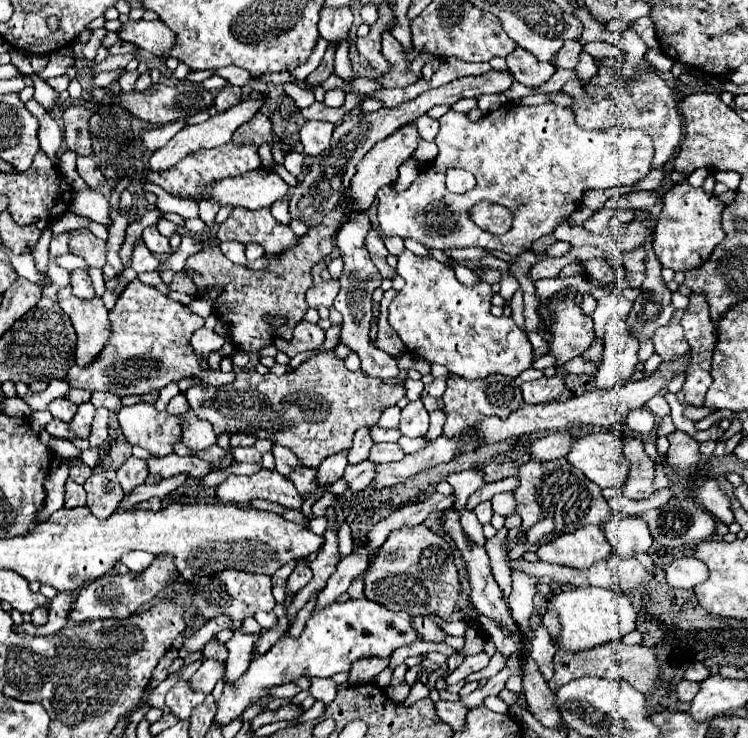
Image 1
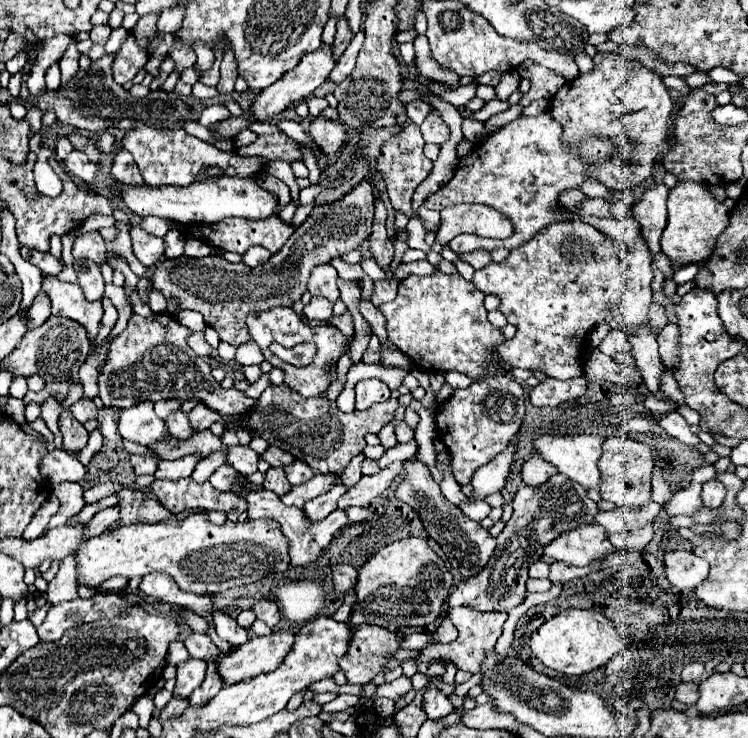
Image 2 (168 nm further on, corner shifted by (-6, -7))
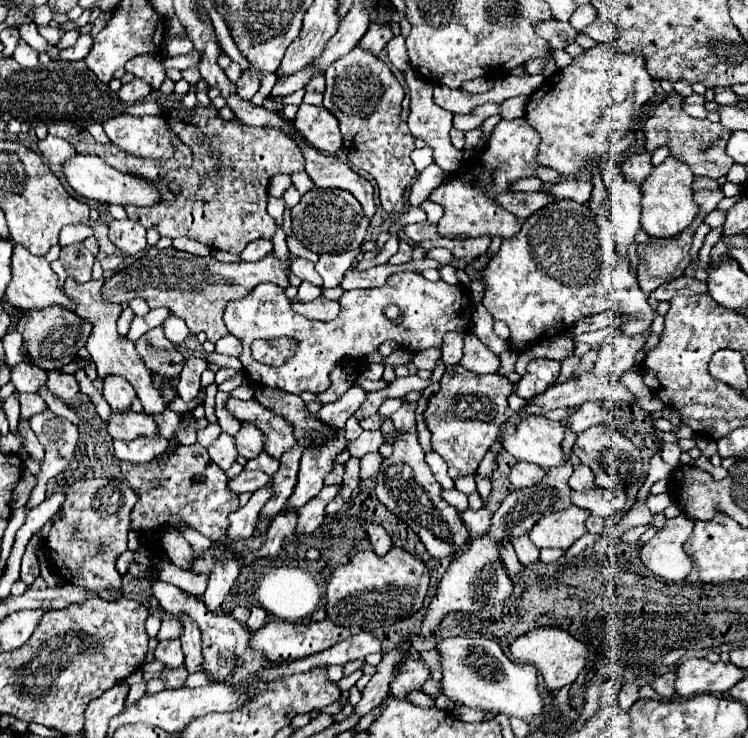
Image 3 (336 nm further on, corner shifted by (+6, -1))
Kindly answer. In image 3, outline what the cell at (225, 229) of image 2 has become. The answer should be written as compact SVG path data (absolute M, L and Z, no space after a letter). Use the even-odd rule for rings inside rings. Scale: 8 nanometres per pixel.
M160 98L158 104L162 104L166 110L164 116L168 120L168 126L172 126L172 130L176 130L176 136L182 142L186 142L186 146L192 150L194 162L190 168L170 170L164 178L160 178L160 182L156 182L156 186L160 186L160 194L164 202L150 208L124 206L128 218L136 220L144 228L158 230L160 236L166 236L172 240L178 236L186 236L206 244L208 248L224 250L230 254L240 254L246 248L246 244L250 244L252 240L272 238L276 232L276 222L266 212L268 184L276 174L294 174L304 170L304 156L300 154L300 148L296 146L296 142L292 142L292 138L288 138L284 130L274 130L268 126L262 126L260 130L256 130L256 126L244 126L244 122L236 122L236 118L222 120L218 110L212 104L210 106L196 104L192 110L184 108L178 100L168 100L168 98ZM168 182L182 184L182 192L178 196L172 194L168 190Z

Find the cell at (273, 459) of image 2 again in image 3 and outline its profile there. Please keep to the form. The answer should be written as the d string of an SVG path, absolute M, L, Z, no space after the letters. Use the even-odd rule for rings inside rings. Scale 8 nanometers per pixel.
M248 422L242 424L242 428L234 436L234 440L236 440L238 454L244 456L244 458L256 458L264 450L264 436L262 436L262 432L256 426L248 424Z

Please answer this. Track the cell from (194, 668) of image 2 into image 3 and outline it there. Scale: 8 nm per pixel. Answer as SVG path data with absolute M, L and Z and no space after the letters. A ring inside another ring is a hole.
M162 640L156 648L156 660L164 662L168 668L178 668L184 664L184 652L180 648L180 640Z

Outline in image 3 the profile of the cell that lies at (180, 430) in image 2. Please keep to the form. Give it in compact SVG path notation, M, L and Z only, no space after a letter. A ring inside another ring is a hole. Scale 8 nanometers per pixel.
M68 276L66 282L64 282L64 292L68 294L68 298L72 298L72 302L76 302L76 310L74 310L74 312L94 324L94 330L92 330L92 334L90 334L90 338L88 338L88 344L86 344L86 350L90 352L90 356L92 356L92 360L94 360L94 364L96 364L96 370L98 370L98 376L100 376L100 378L104 378L104 376L110 374L110 372L124 376L124 378L134 386L134 390L136 390L140 402L142 402L144 410L146 410L146 412L160 414L160 412L164 412L168 406L164 406L164 400L160 398L160 390L152 384L152 374L150 374L150 370L144 366L140 354L136 352L134 342L120 338L120 334L118 334L118 330L116 330L116 322L118 322L118 316L120 316L120 312L122 312L122 306L120 306L120 304L108 304L108 302L102 298L102 294L100 294L102 286L104 286L104 280L90 280L90 282L86 282L86 284L78 284L78 282L74 282L74 278L70 278L70 276Z

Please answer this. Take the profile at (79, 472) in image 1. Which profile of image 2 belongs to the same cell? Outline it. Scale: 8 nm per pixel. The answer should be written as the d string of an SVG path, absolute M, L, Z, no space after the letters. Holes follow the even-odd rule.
M54 450L54 452L46 454L44 460L40 462L40 474L46 480L50 480L52 484L60 484L60 482L80 482L88 474L88 468L84 464L80 464L68 452Z

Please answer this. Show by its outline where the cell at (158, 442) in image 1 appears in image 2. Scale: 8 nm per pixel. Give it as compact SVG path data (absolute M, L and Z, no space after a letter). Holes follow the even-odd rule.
M152 402L136 404L128 410L122 410L118 432L124 440L130 440L142 446L152 446L152 444L158 444L160 440L170 438L166 422L156 416Z

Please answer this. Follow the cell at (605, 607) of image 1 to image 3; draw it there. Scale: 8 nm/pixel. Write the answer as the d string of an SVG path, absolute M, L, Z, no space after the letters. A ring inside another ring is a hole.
M536 628L536 630L530 630L528 634L516 638L510 644L510 652L518 662L534 666L542 674L544 686L550 692L558 692L560 688L564 688L576 680L576 676L580 674L580 670L586 664L588 648L580 640L572 638L568 632L564 632L560 628Z

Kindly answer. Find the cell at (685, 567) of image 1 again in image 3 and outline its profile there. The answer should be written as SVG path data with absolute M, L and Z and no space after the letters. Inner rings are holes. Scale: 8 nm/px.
M684 514L670 518L666 526L660 528L654 538L640 548L642 564L658 578L682 582L692 570L692 562L682 548L690 538L692 528L694 520Z

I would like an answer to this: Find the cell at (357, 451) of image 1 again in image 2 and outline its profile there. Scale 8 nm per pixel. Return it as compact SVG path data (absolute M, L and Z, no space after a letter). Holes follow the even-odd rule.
M358 454L352 458L352 462L346 466L344 474L342 474L342 482L346 486L354 486L360 478L362 478L362 472L360 472L360 464L364 462L364 454Z

